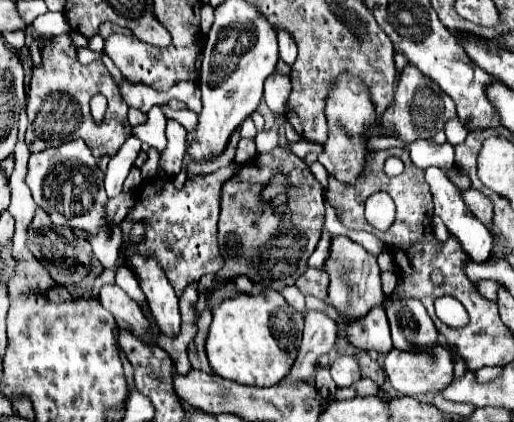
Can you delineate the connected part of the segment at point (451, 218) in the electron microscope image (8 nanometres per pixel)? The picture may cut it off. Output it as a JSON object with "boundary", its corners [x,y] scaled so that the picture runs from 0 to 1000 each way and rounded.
{"boundary":[[[833,396],[829,400],[829,434],[837,438],[837,453],[840,453],[840,467],[844,467],[844,505],[856,509],[856,519],[864,524],[872,547],[879,557],[887,557],[887,566],[899,576],[899,590],[914,604],[914,614],[926,618],[926,623],[942,623],[953,609],[953,590],[957,590],[957,562],[946,547],[946,538],[903,486],[903,476],[895,472],[891,448],[872,429],[872,419],[868,419],[868,410],[860,400]]]}

